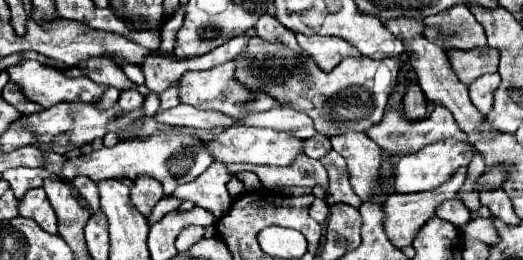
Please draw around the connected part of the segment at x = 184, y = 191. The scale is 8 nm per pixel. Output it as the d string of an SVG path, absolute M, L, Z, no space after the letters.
M214 162L200 178L180 184L172 196L164 198L178 198L178 200L190 200L196 206L212 212L216 218L228 214L228 208L232 206L232 198L226 190L228 180L232 174L228 172L228 166L224 162Z

